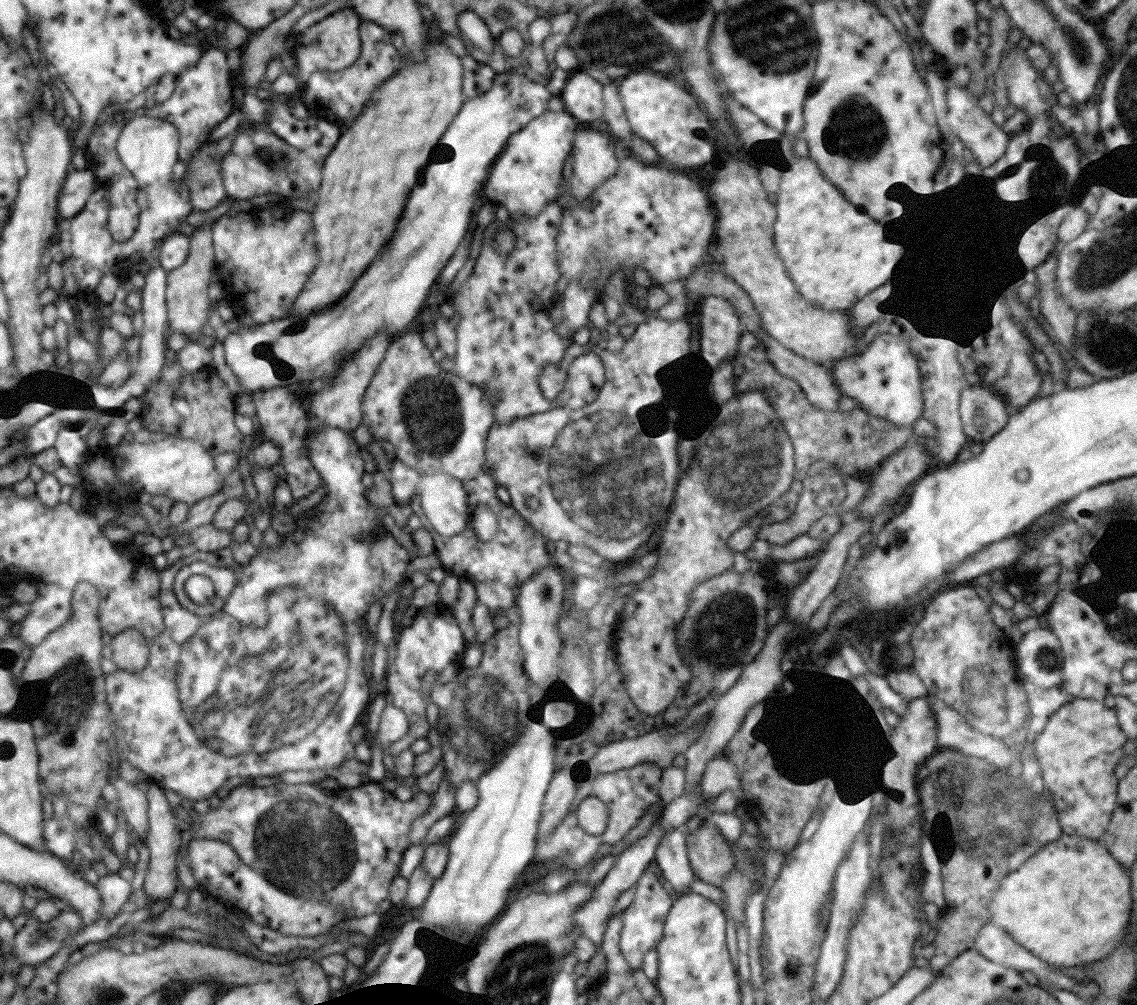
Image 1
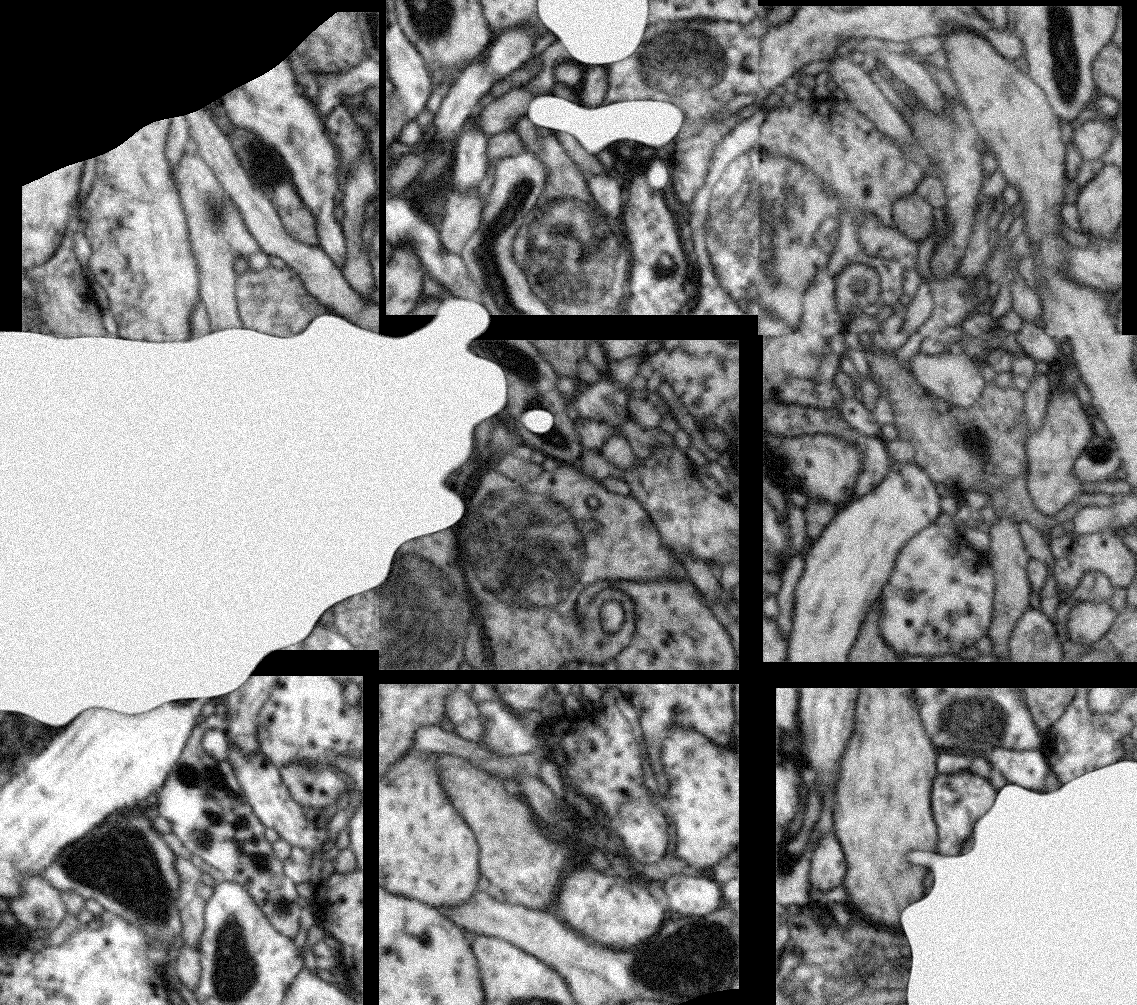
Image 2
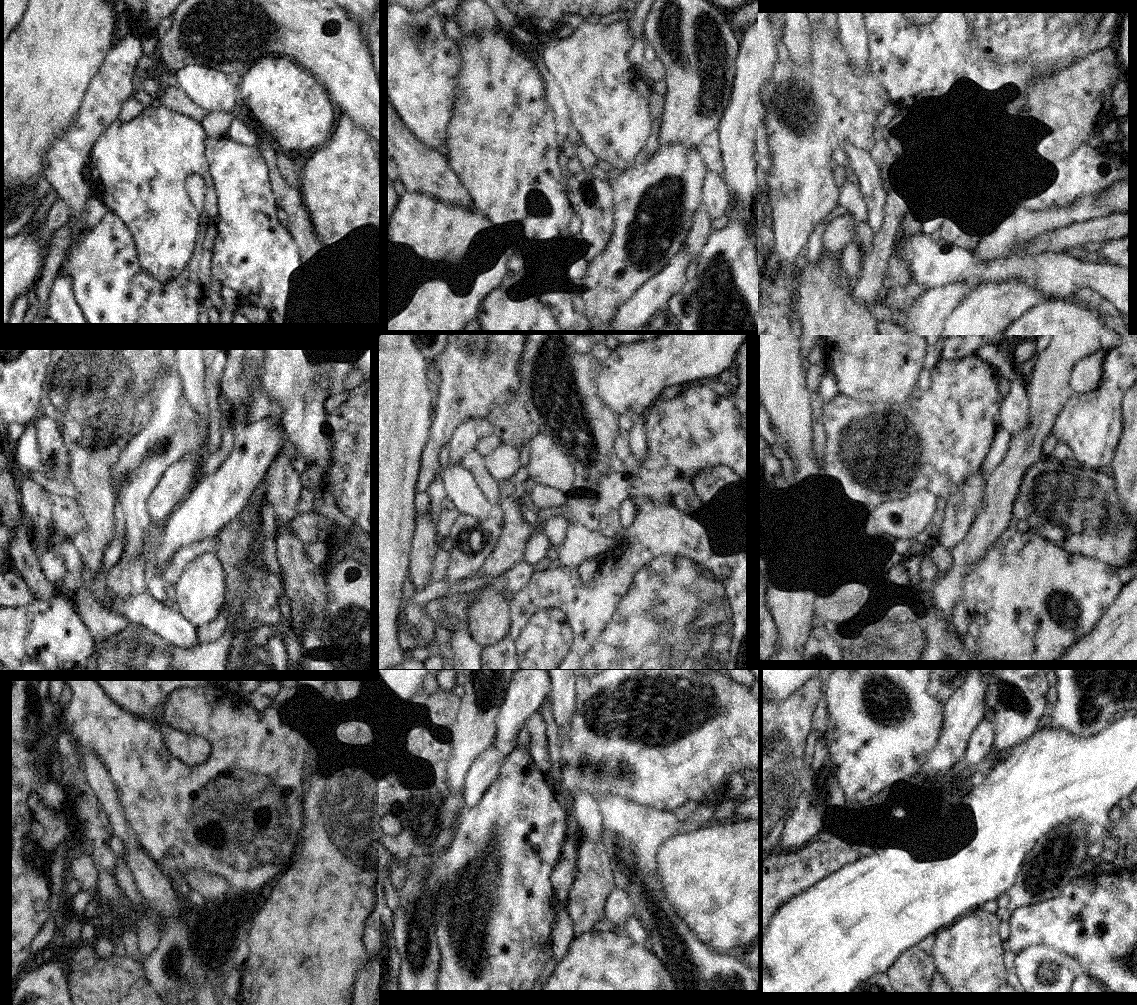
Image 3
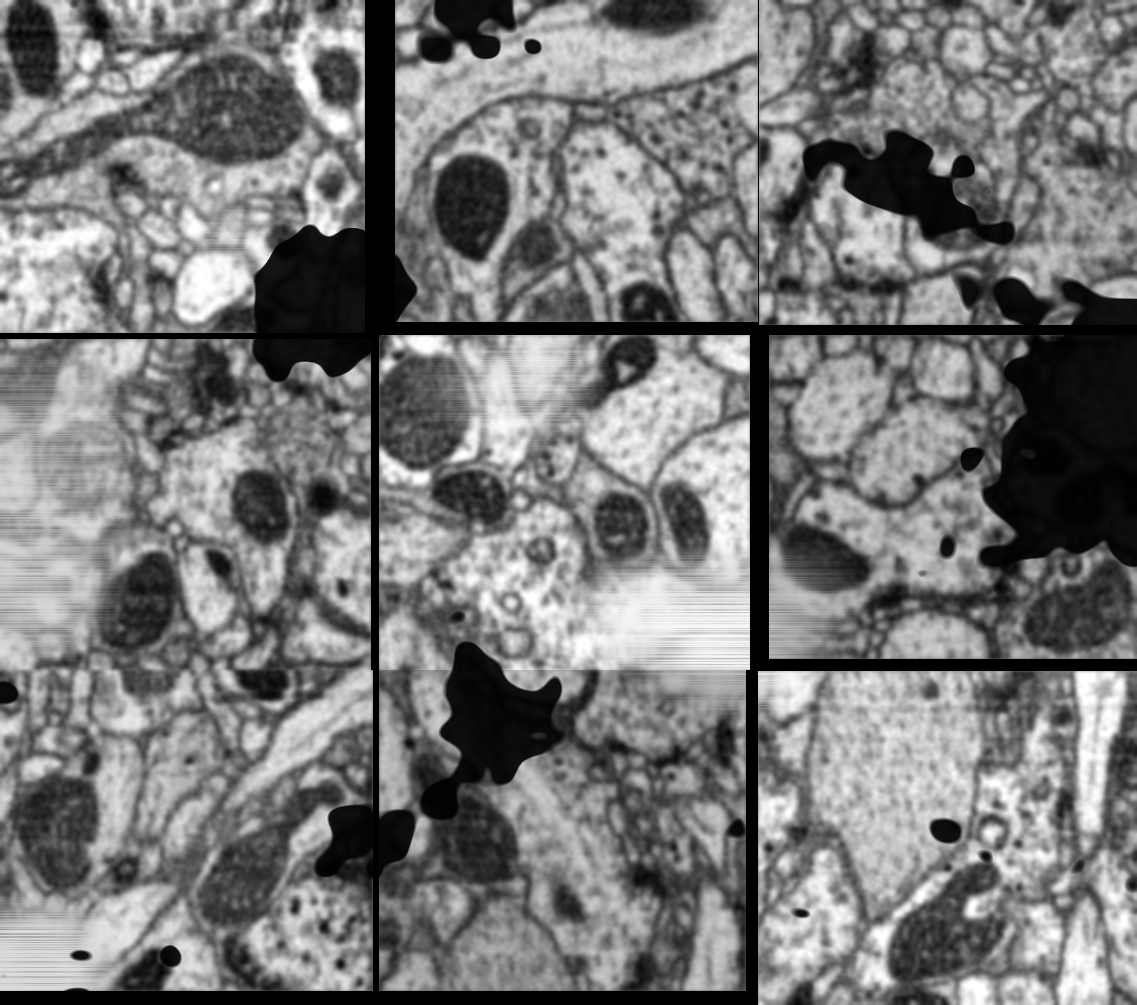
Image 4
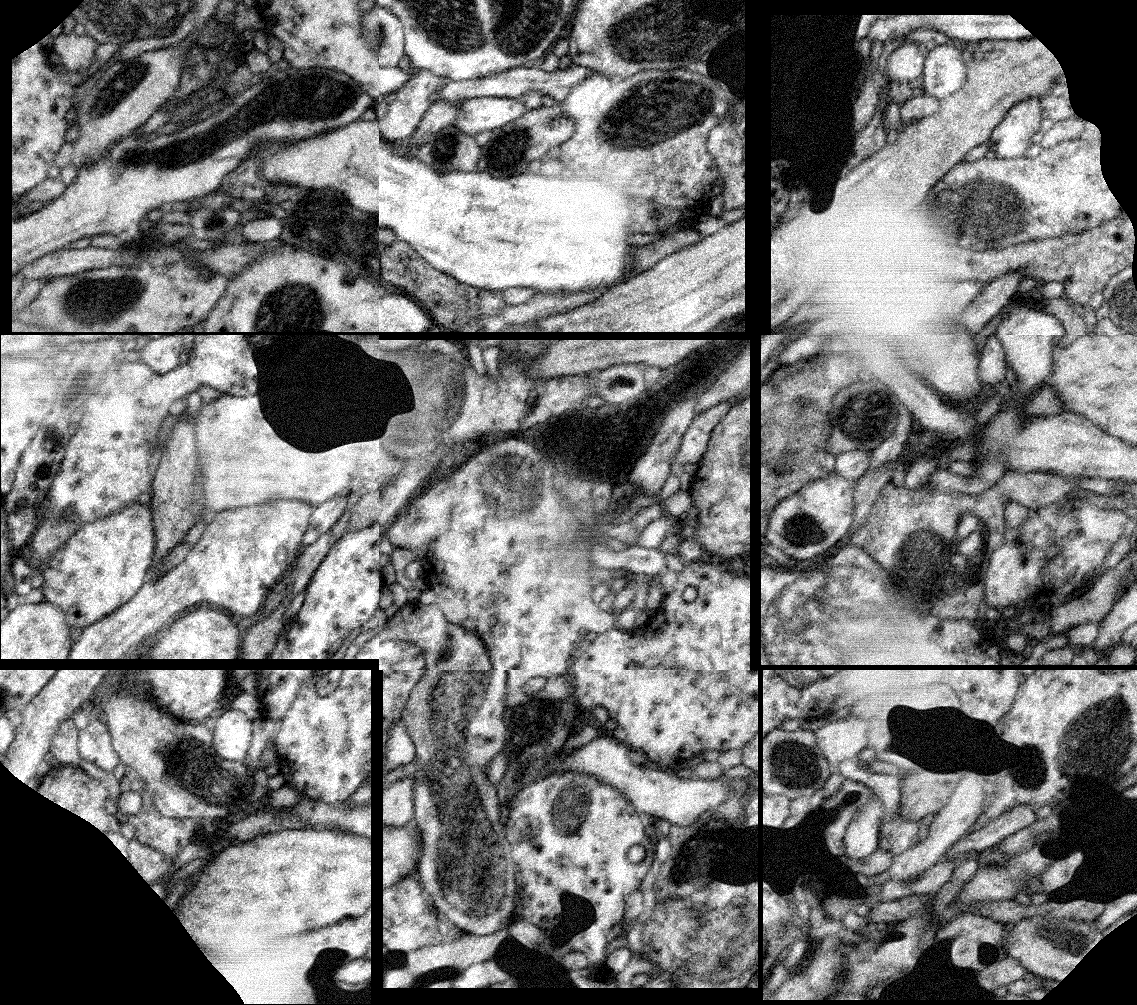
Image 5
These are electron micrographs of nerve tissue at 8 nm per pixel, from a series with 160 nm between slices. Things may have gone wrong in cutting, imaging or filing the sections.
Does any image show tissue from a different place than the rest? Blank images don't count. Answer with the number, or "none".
4

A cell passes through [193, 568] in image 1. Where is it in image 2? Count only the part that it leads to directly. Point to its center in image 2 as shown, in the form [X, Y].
[855, 285]

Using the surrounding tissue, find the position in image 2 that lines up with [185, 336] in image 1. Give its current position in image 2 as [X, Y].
[991, 499]

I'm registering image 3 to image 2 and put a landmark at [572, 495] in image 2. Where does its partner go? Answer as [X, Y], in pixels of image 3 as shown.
[176, 850]

